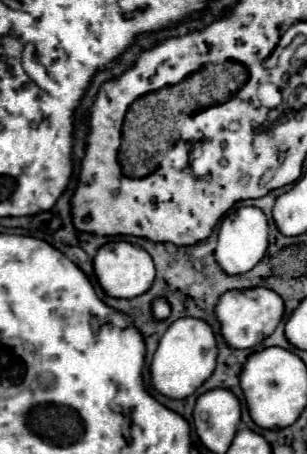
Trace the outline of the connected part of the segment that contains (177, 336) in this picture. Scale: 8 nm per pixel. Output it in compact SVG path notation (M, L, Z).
M194 318L176 320L164 332L164 336L160 338L158 348L154 352L154 358L150 364L152 388L172 400L184 400L204 380L210 378L210 374L216 368L216 356L218 356L216 338L214 338L212 328L204 320L194 320Z

